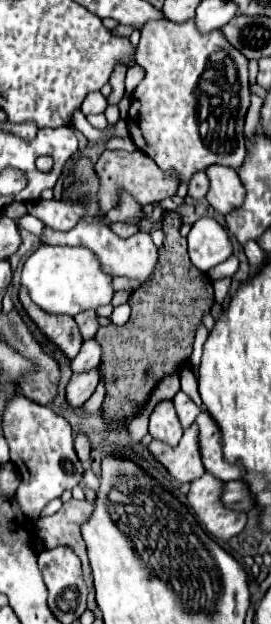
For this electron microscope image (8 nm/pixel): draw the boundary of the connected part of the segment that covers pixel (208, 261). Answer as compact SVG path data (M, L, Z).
M201 218L191 226L187 236L189 240L189 258L193 266L207 272L213 266L225 262L231 256L231 242L223 226L213 218Z

